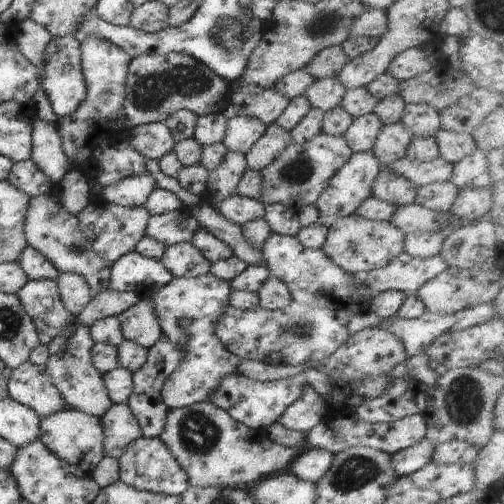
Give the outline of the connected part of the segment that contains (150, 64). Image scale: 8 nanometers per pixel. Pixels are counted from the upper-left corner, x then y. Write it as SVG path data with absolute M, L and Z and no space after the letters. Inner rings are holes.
M188 54L142 55L128 64L124 114L128 124L134 127L165 123L168 116L179 110L189 110L196 116L218 114L223 113L231 103L232 93L227 81Z

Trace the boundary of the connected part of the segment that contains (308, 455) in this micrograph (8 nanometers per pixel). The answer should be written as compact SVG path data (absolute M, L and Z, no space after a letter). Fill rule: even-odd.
M313 448L308 452L302 451L290 462L290 474L296 478L311 483L318 482L332 463L334 455L327 450Z

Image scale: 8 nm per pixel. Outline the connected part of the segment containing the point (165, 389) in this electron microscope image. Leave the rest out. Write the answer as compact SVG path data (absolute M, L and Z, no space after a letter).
M208 273L202 276L194 277L174 277L172 282L163 286L154 294L152 301L154 305L154 312L156 312L156 318L158 324L160 324L163 338L168 338L170 342L174 342L176 346L180 346L180 350L186 352L186 358L184 362L180 364L178 370L174 370L167 381L162 386L162 398L166 403L166 406L170 410L184 408L191 404L208 401L212 390L216 390L216 386L220 384L220 378L228 376L228 374L234 374L238 370L238 364L240 359L234 356L221 342L216 338L214 334L214 324L218 322L222 310L226 306L229 306L230 286L226 281L212 276Z

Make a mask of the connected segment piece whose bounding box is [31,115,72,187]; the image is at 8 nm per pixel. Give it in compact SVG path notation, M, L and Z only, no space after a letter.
M36 115L32 124L32 162L42 170L56 187L64 175L72 169L72 163L62 150L62 141L57 126L40 120Z

